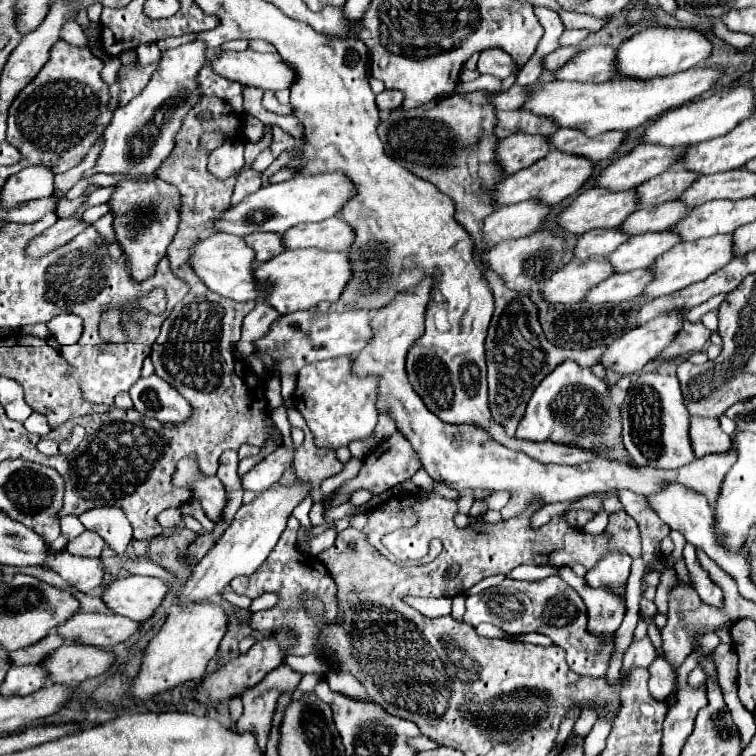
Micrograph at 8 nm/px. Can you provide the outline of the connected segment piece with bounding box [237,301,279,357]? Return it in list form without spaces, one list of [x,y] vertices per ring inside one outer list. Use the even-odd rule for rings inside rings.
[[[257,301],[255,309],[243,319],[243,327],[241,327],[241,339],[237,341],[237,349],[243,354],[251,354],[255,351],[255,339],[267,335],[267,331],[271,329],[271,323],[275,323],[275,319],[279,319],[279,311],[275,311],[269,303],[265,301]]]

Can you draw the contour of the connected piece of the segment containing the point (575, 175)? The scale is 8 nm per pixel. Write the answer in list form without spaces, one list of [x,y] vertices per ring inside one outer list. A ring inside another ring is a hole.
[[[551,149],[543,159],[535,161],[531,167],[503,179],[499,183],[499,187],[495,187],[493,191],[493,201],[497,205],[511,205],[511,203],[519,203],[519,201],[527,201],[527,199],[543,199],[547,205],[557,205],[563,199],[575,195],[583,183],[593,175],[595,163],[591,163],[591,159],[581,157],[581,155],[567,155],[565,151],[555,151]]]

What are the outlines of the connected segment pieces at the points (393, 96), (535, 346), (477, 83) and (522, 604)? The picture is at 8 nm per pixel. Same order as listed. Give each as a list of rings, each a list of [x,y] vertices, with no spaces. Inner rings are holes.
[[[383,91],[377,95],[377,107],[381,111],[395,111],[401,107],[403,93],[401,91]]]
[[[485,271],[485,279],[493,289],[493,297],[495,297],[495,313],[485,341],[487,369],[489,369],[489,409],[495,423],[499,423],[507,435],[515,437],[525,407],[535,387],[541,383],[543,375],[553,371],[555,365],[563,363],[565,359],[573,359],[581,367],[593,367],[599,363],[599,355],[603,355],[607,345],[585,349],[585,351],[565,351],[561,347],[555,347],[553,343],[547,341],[539,323],[535,303],[527,293],[517,293],[503,287],[503,279],[491,275],[491,271]]]
[[[482,74],[471,82],[459,82],[455,89],[455,93],[472,92],[476,90],[488,90],[497,92],[501,88],[502,81],[488,74]]]
[[[547,577],[545,581],[513,581],[505,579],[501,585],[467,597],[467,611],[463,615],[463,621],[469,625],[479,623],[493,623],[501,627],[507,635],[521,635],[521,633],[545,633],[553,639],[555,645],[563,647],[567,653],[567,663],[573,671],[579,671],[579,675],[587,677],[605,677],[609,669],[609,659],[615,649],[615,635],[609,639],[593,637],[587,631],[587,611],[583,599],[573,591],[561,577]],[[591,641],[599,641],[597,651],[589,649]]]

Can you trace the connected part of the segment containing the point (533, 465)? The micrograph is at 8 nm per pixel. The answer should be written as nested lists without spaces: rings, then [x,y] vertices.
[[[425,277],[415,287],[399,291],[389,305],[371,311],[371,327],[375,331],[375,337],[353,359],[355,375],[361,377],[377,375],[381,379],[379,401],[377,401],[379,411],[389,411],[393,415],[397,427],[409,439],[413,449],[419,453],[423,469],[433,477],[433,481],[443,483],[451,489],[467,489],[467,487],[489,489],[489,491],[509,489],[513,497],[509,505],[503,507],[503,519],[511,519],[513,515],[521,513],[531,499],[539,499],[539,497],[545,503],[559,503],[559,501],[569,501],[599,491],[605,493],[611,489],[629,489],[633,493],[653,495],[655,491],[659,491],[659,487],[663,487],[663,483],[683,483],[689,489],[705,495],[709,507],[715,509],[719,487],[727,471],[735,465],[737,459],[735,435],[731,435],[731,451],[725,451],[723,455],[705,455],[703,459],[695,459],[695,463],[689,463],[675,471],[663,471],[657,467],[639,467],[633,463],[619,463],[603,457],[569,467],[569,465],[543,465],[521,451],[503,447],[499,441],[491,439],[491,435],[487,435],[487,431],[483,429],[475,429],[471,425],[449,425],[443,423],[439,417],[435,417],[423,405],[421,397],[413,391],[405,373],[407,351],[413,347],[415,339],[423,335],[423,319],[433,291],[433,283],[435,283],[433,277]]]

